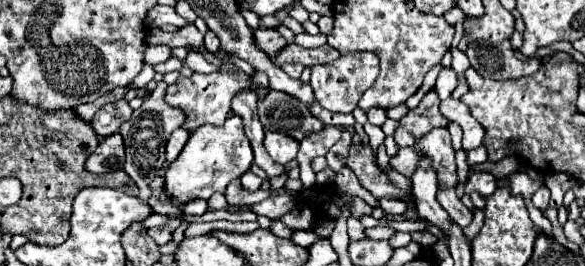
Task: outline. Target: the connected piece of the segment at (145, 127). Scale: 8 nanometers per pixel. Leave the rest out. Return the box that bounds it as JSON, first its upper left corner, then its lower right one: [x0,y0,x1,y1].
[120,101,184,199]

